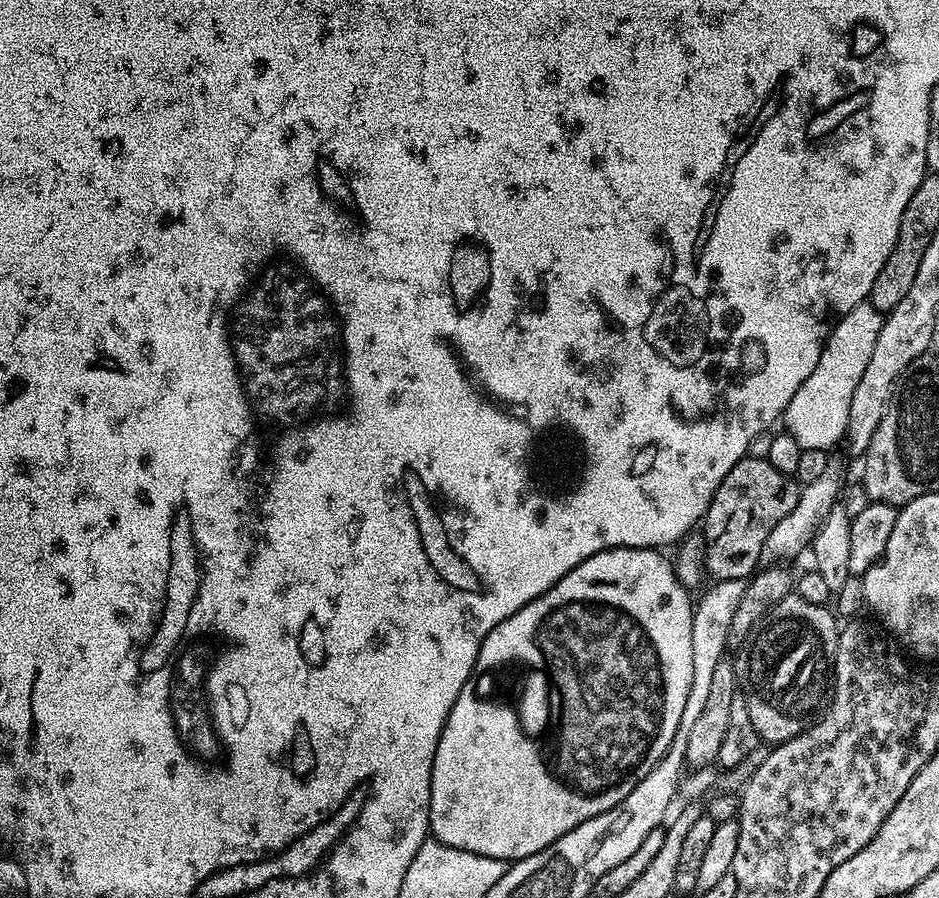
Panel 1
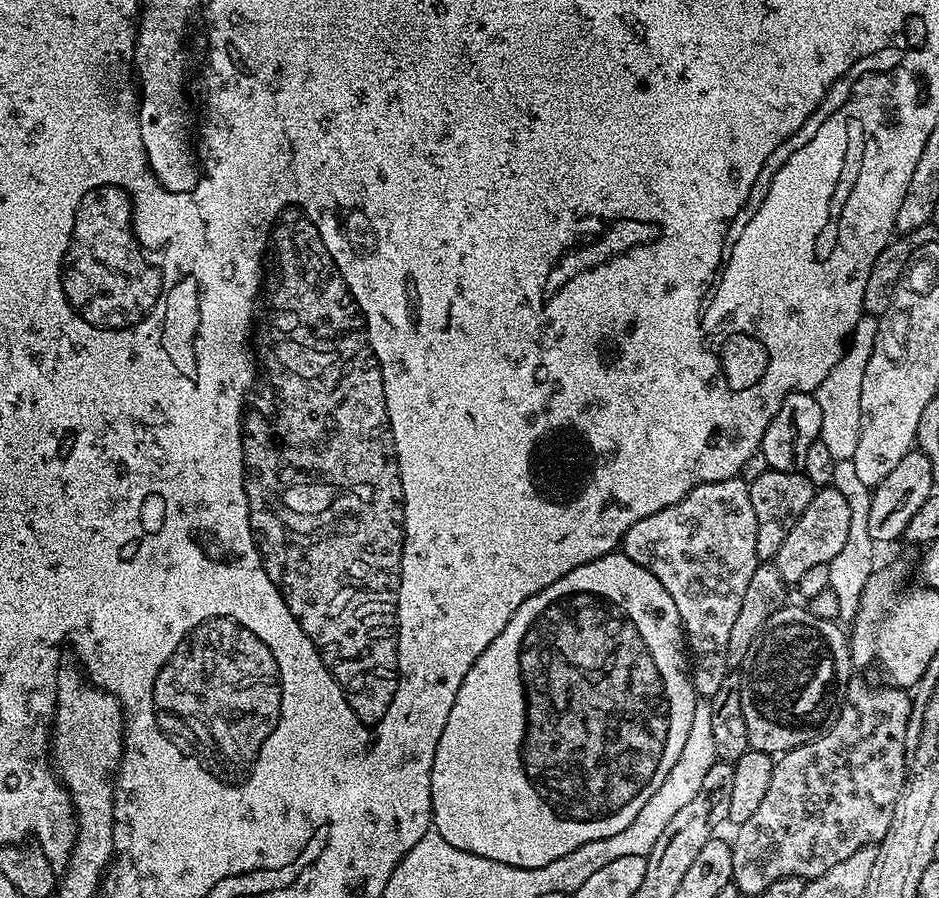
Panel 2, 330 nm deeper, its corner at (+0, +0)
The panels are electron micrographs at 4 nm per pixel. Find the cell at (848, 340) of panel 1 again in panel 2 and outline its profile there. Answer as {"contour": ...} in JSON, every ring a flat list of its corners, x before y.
{"contour":[[861,315,851,336,848,337,842,358,834,362,830,374,822,378,814,393,822,410,822,430,819,439,836,461,852,460,854,450,858,450,858,434,862,422,862,378,866,374,866,362,870,362,870,354,874,354,874,338,878,338,879,325,877,317]]}

